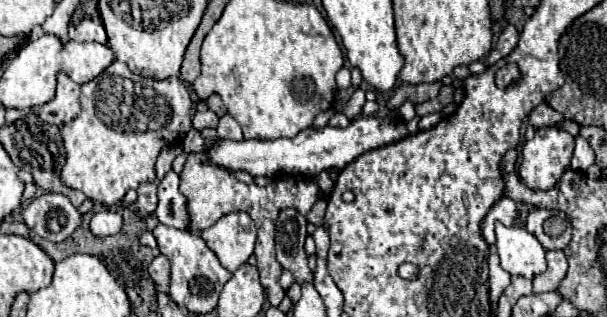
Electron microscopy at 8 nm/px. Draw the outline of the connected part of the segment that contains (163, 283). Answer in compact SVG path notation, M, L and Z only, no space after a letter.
M158 254L154 258L154 262L150 264L148 272L150 272L152 280L156 282L156 286L160 286L156 290L167 293L169 291L168 282L170 282L170 262L168 262L168 258L164 254Z

